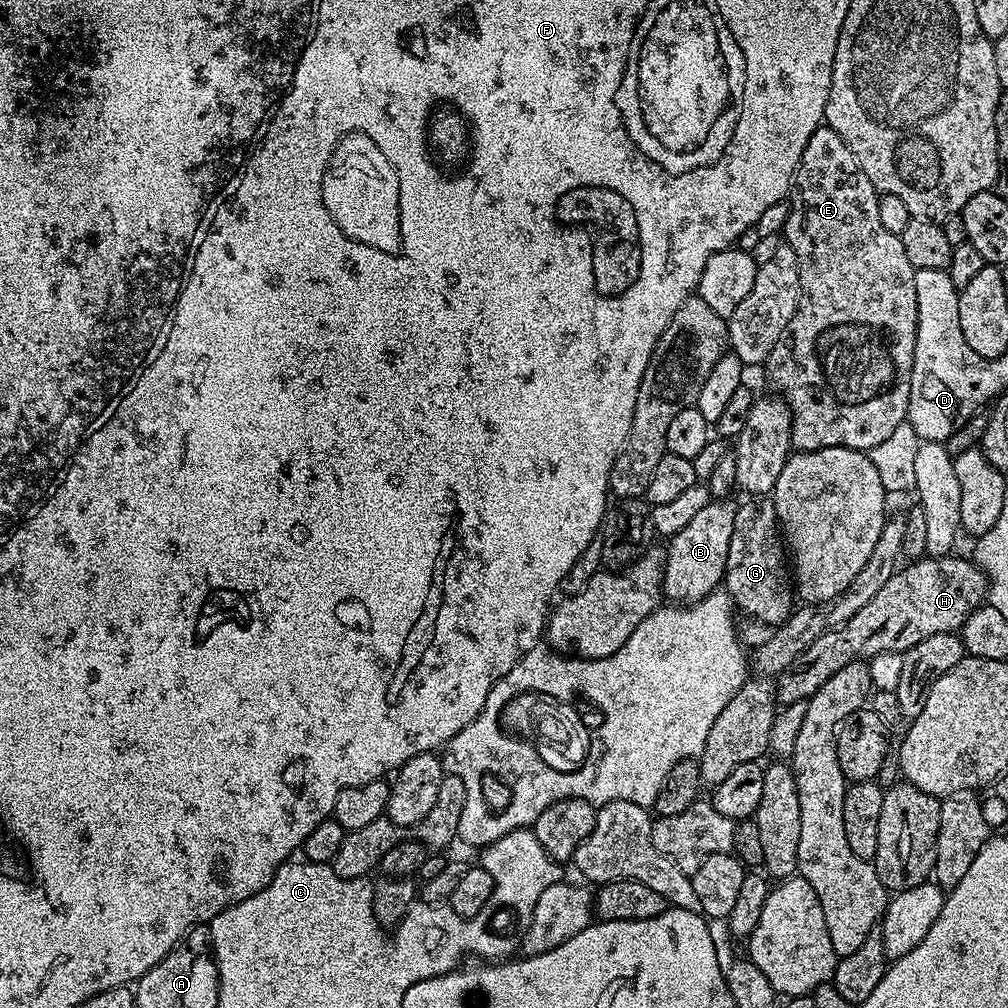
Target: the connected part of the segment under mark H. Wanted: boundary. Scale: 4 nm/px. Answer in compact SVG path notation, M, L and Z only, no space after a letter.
M956 555L928 556L905 563L905 568L903 565L897 570L890 582L886 582L886 586L882 586L882 590L878 590L878 594L874 594L874 598L870 598L870 602L866 602L866 606L862 606L862 610L858 610L858 614L854 614L850 622L822 634L818 642L802 650L802 654L793 662L791 668L775 677L777 701L781 705L808 701L823 686L826 678L834 678L834 674L838 674L842 666L874 657L883 651L909 652L914 646L918 646L918 642L931 638L933 634L946 634L963 628L966 618L970 618L970 614L974 614L974 610L985 603L988 579L975 562L971 559L963 560Z

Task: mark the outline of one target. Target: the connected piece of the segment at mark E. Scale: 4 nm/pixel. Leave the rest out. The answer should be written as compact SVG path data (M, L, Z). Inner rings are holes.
M821 126L810 134L810 142L806 142L806 150L802 150L802 158L796 167L794 187L790 192L789 217L786 218L782 231L783 239L794 250L794 258L798 258L800 271L800 301L794 310L794 318L782 330L778 342L774 342L774 350L770 350L766 361L768 380L775 391L788 402L792 412L792 447L796 452L817 452L823 448L859 448L870 450L878 446L885 438L890 438L898 425L905 423L908 418L908 403L910 402L910 378L914 366L914 346L916 345L916 331L918 330L918 302L914 294L914 278L916 268L906 258L906 250L902 246L899 236L890 234L886 226L882 226L882 217L878 214L878 202L881 193L866 178L862 166L858 166L858 158L838 138L833 128Z

